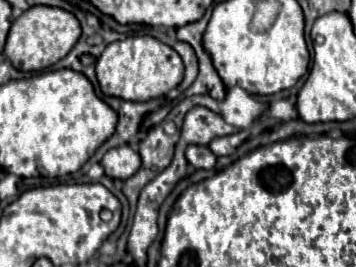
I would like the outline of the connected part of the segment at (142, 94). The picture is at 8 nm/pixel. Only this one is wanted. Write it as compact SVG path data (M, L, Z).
M134 36L106 46L96 64L96 76L104 94L132 102L146 102L176 88L182 82L184 64L176 50L172 50L168 44L152 36Z

